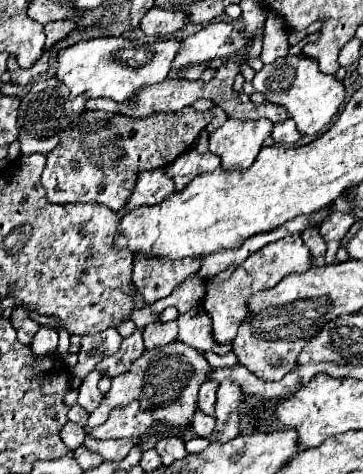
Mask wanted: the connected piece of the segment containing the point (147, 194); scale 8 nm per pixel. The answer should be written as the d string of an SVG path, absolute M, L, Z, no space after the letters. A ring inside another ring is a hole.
M164 168L148 170L138 176L134 194L128 200L126 210L134 210L136 206L152 206L174 194L174 182L166 176Z

